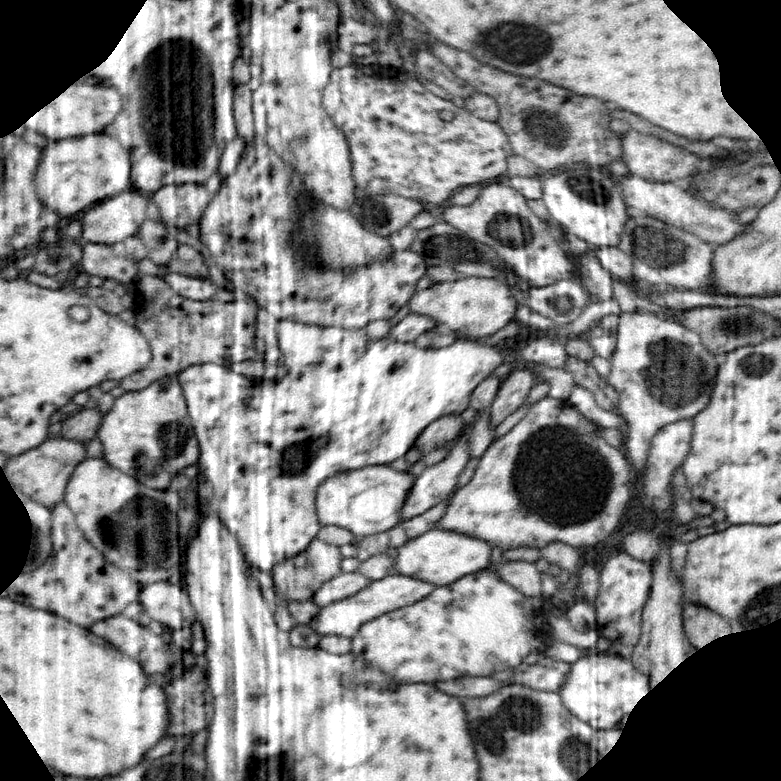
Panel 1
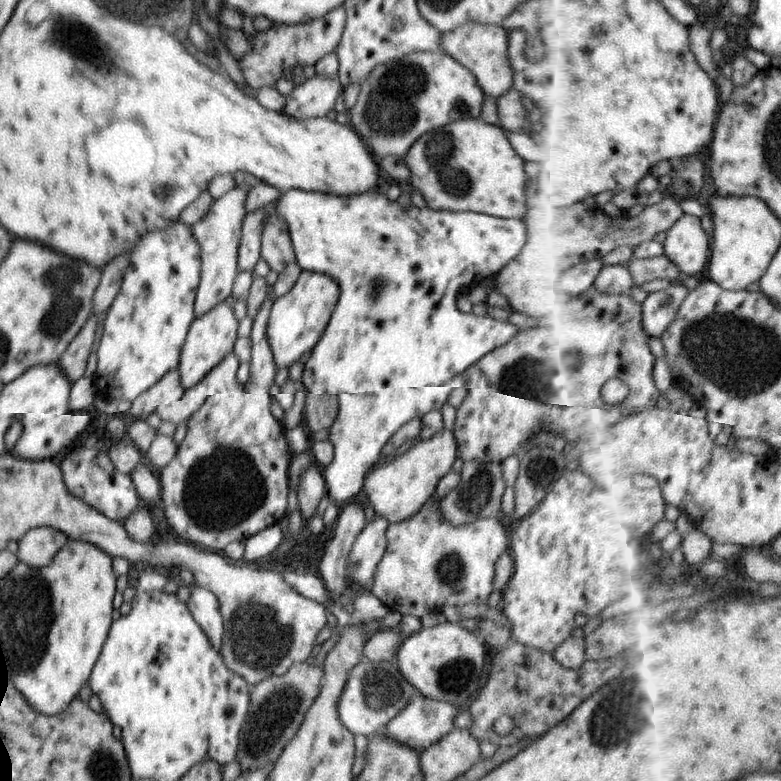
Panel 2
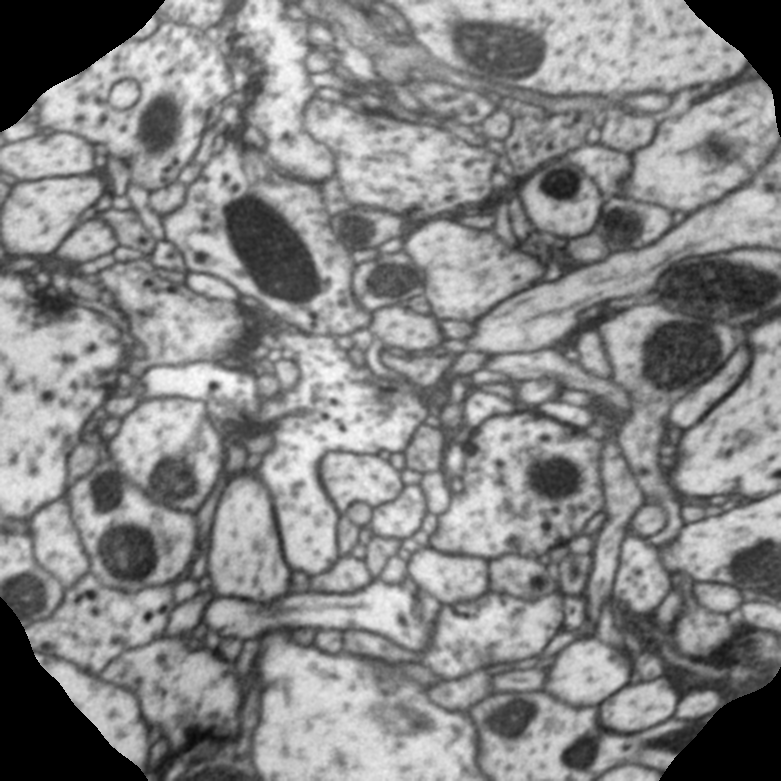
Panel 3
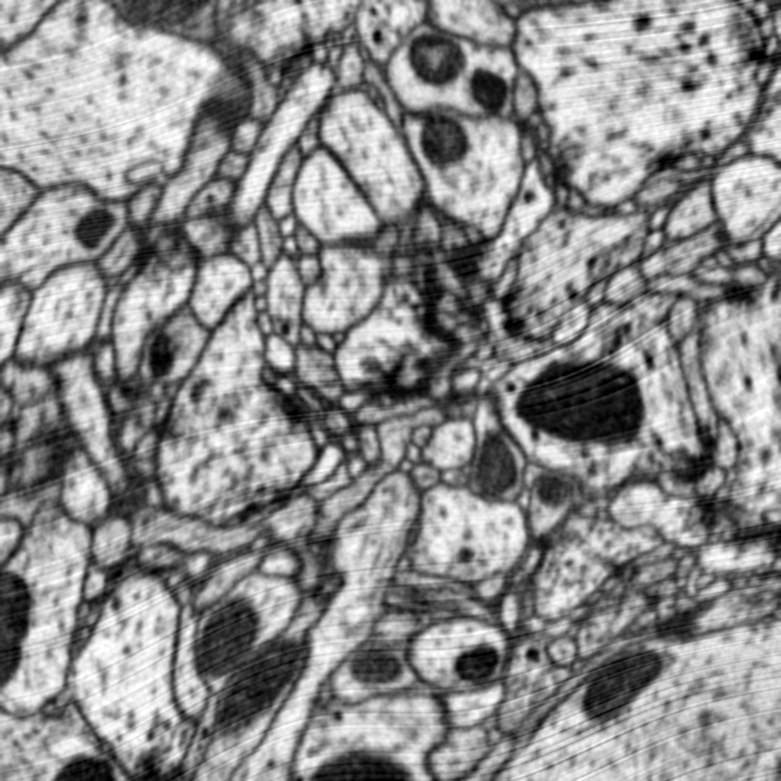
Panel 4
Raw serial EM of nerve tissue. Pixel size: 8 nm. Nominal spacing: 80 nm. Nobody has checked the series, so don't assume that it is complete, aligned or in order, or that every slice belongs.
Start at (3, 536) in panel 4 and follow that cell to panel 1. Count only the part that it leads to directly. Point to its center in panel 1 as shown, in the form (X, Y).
(707, 630)

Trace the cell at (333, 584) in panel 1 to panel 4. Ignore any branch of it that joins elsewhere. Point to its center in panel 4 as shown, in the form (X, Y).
(280, 199)

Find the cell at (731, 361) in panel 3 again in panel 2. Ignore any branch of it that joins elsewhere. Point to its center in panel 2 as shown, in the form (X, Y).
(205, 609)

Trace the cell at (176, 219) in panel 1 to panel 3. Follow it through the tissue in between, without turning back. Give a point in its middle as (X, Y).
(166, 200)

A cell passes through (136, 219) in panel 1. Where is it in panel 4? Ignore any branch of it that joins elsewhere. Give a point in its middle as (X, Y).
(692, 214)

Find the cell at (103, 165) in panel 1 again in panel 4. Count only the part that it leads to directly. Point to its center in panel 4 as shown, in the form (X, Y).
(755, 194)

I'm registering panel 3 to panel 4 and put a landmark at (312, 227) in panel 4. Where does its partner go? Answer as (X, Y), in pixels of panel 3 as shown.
(334, 530)

